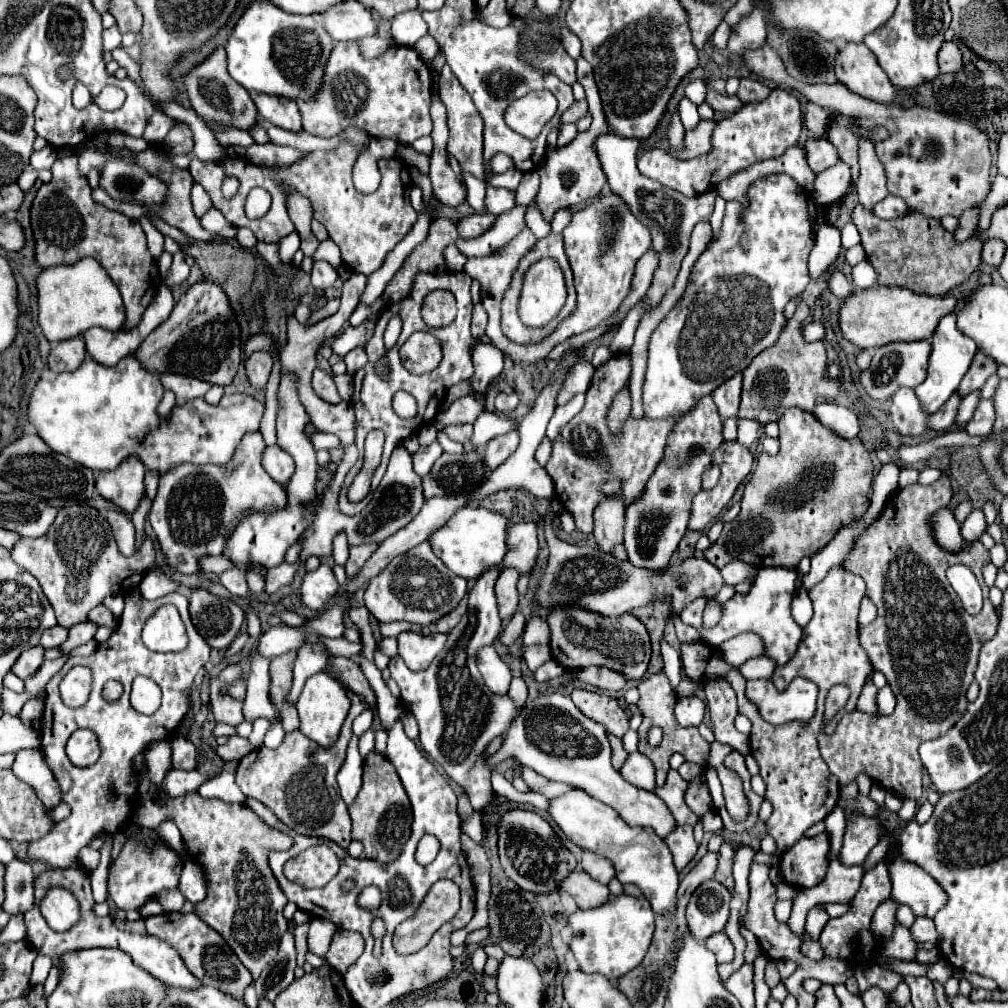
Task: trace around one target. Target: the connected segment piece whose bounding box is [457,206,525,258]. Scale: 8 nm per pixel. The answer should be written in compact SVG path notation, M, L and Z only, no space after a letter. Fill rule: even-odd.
M515 206L513 210L497 216L495 224L479 238L473 240L457 240L457 248L467 256L493 256L493 252L501 250L513 236L517 236L525 228L525 206Z

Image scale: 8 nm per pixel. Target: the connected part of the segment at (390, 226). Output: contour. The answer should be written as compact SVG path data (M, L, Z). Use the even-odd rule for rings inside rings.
M341 144L335 152L311 152L303 160L285 166L285 168L263 168L255 166L251 162L245 162L237 156L225 158L221 162L203 162L199 158L193 158L189 164L189 172L195 182L203 184L207 194L213 200L213 206L221 210L227 222L233 226L247 226L253 230L257 240L261 242L277 242L281 236L287 236L289 232L295 230L293 222L289 220L285 212L285 190L281 186L289 186L303 196L307 196L313 202L313 212L315 218L327 228L329 238L339 246L343 262L361 274L373 274L379 270L385 262L385 256L405 238L405 234L411 230L411 226L417 222L417 212L413 210L409 199L412 185L403 180L400 176L395 176L395 170L399 173L404 170L401 162L397 158L389 160L379 160L379 170L381 170L381 184L373 194L361 194L355 190L353 180L351 180L351 170L359 152L351 144ZM225 176L235 176L241 182L239 192L231 198L225 200L221 196L221 182ZM253 188L265 188L273 204L269 212L259 218L259 220L249 220L245 216L245 198L249 190Z

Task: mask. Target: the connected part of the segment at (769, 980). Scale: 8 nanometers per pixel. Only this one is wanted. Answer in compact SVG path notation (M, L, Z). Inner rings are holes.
M772 960L768 961L765 968L765 981L769 988L774 988L781 981L779 971Z

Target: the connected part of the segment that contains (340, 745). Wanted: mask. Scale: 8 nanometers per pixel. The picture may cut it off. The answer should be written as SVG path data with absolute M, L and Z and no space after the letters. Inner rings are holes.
M351 690L347 692L353 702L349 716L341 728L339 740L337 744L333 744L333 748L321 748L319 744L307 740L299 730L295 730L291 734L285 734L285 740L279 748L269 750L261 746L247 754L237 766L237 786L247 798L261 800L277 816L281 814L279 820L283 820L289 828L295 828L299 834L323 836L341 844L341 848L347 848L351 842L351 818L347 812L347 804L339 796L335 774L345 760L347 744L353 736L351 724L365 710L365 702L361 700L361 696L353 694Z

